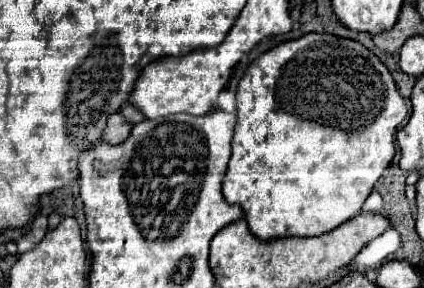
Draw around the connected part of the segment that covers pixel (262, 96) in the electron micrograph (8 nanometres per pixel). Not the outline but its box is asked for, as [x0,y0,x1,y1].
[223,34,407,238]

